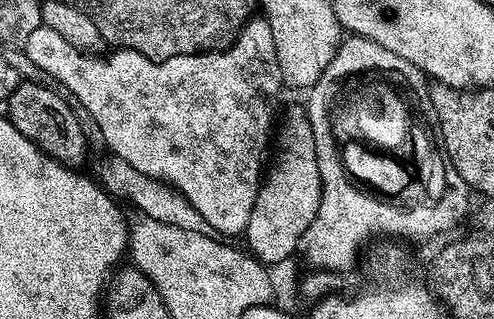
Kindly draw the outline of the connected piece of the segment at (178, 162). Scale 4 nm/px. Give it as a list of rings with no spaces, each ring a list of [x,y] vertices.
[[[249,19],[226,49],[191,53],[165,61],[151,61],[133,49],[118,48],[113,48],[109,57],[96,57],[100,55],[66,43],[62,35],[42,24],[22,48],[35,66],[53,76],[61,90],[82,99],[83,106],[98,123],[99,136],[104,136],[113,158],[126,159],[135,170],[177,189],[214,227],[217,235],[234,239],[232,237],[239,238],[250,223],[250,211],[254,211],[254,199],[260,190],[262,166],[266,161],[264,148],[270,145],[268,128],[272,120],[273,125],[277,120],[276,100],[280,89],[285,88],[271,23],[268,19],[256,20]]]

